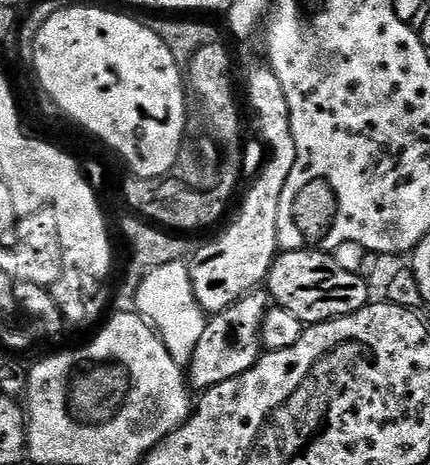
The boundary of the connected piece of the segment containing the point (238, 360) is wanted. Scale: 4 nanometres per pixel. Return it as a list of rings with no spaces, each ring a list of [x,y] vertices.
[[[257,290],[229,304],[205,323],[202,338],[198,338],[198,346],[194,346],[194,358],[186,369],[186,379],[193,389],[213,388],[230,378],[238,378],[256,364],[262,355],[260,331],[269,307],[267,291]]]

